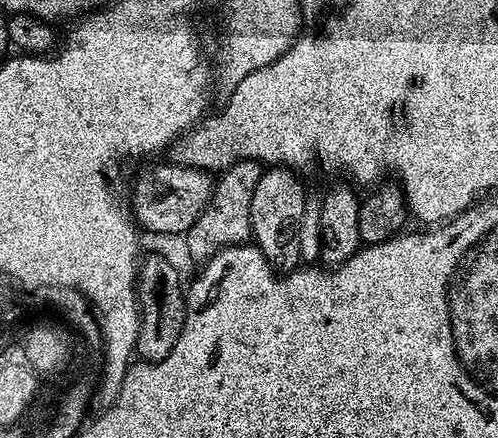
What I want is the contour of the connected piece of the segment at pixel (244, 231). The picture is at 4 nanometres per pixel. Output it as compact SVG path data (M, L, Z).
M240 160L238 164L232 164L216 177L213 197L195 222L195 226L191 226L191 230L183 237L191 259L204 262L219 250L233 248L236 244L246 243L250 239L251 198L255 198L255 186L259 186L262 171L262 165L257 161Z

